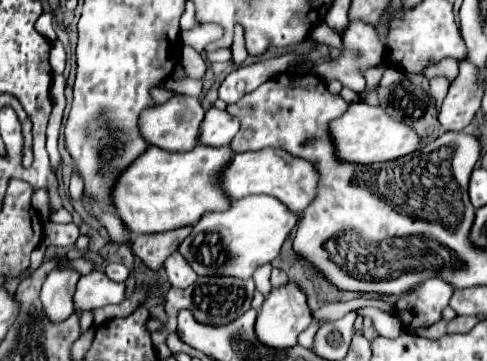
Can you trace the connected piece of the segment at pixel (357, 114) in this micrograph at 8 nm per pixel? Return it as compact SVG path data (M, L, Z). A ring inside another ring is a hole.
M352 103L350 109L338 117L338 121L330 123L330 135L334 137L338 157L344 161L354 161L354 163L382 163L382 161L392 161L402 155L408 155L420 147L422 137L418 131L408 127L402 121L392 119L382 107L372 107L368 103Z

